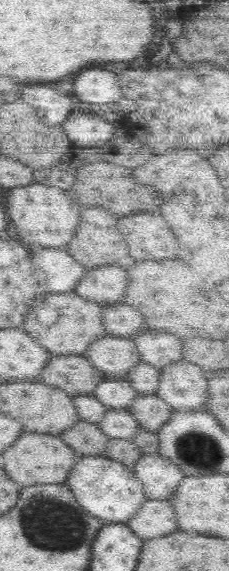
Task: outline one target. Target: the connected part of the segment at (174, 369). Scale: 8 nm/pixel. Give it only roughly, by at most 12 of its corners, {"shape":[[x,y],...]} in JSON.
{"shape":[[187,361],[162,366],[156,394],[175,411],[207,399],[203,371]]}

